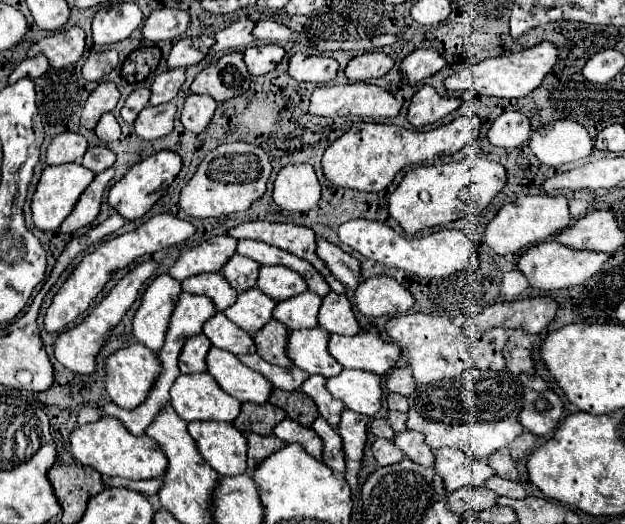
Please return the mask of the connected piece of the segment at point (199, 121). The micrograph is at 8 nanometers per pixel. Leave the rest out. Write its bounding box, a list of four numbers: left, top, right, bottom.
[180,93,216,133]

